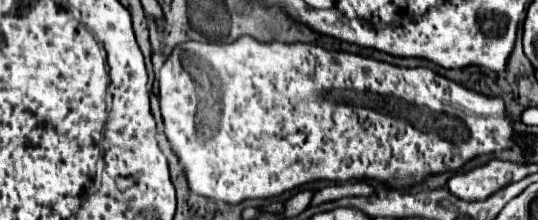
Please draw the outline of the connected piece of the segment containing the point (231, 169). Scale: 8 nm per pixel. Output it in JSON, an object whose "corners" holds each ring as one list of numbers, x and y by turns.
{"corners":[[239,37,239,41,233,43,207,43,207,41,185,41,183,45,177,45,169,59,165,61,161,73,159,73,159,103,161,103,161,115,165,117,165,135,177,153,179,161,185,167,189,185,195,193,211,197,215,201,225,201,225,203,241,203,245,199,265,199,281,195,283,191,295,189,303,183,317,181,317,179,329,179,329,181,347,181,347,179,381,179,389,183,391,187,409,187,415,183,421,183,427,175,431,173,441,173,441,171,457,171,463,167,469,159,483,155,483,153,493,153,501,151,505,147,511,147,511,135,513,135,513,125,505,121,505,103,503,99,491,99,481,93,469,91,461,87,455,81,449,81,435,71,427,67,417,67,417,69,405,69,405,67,395,67,389,63,373,61,367,57,359,57,353,53,341,53,341,51,327,51,317,45,307,45,307,43,295,43,295,45,283,45,273,41,271,45,261,45,253,37]]}

